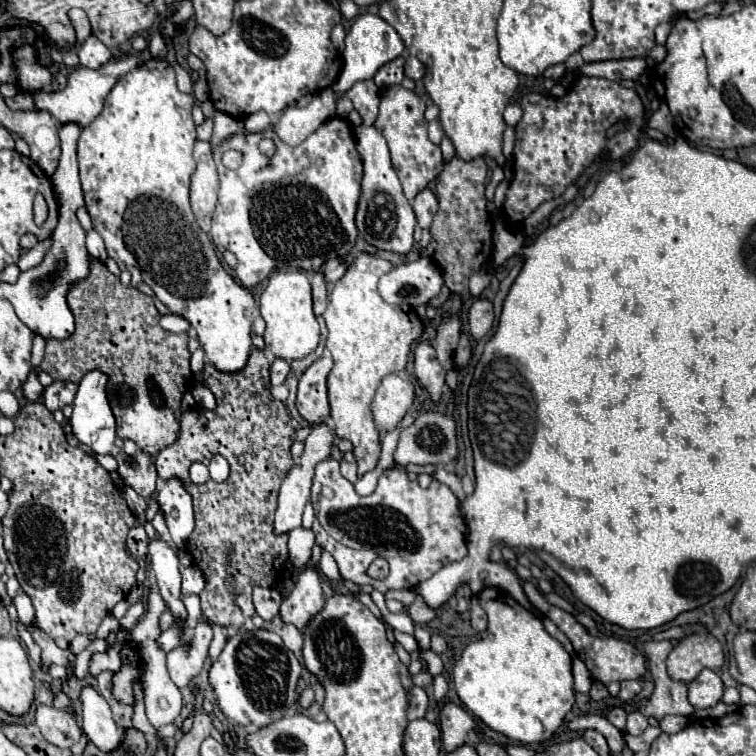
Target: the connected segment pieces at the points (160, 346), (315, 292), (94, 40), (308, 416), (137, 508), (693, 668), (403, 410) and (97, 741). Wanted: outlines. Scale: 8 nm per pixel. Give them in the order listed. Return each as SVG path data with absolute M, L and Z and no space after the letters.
M92 259L90 261L90 275L78 283L72 283L66 295L68 307L74 313L76 331L72 337L60 341L50 339L46 343L46 353L40 363L40 369L52 375L56 381L72 381L80 383L80 379L88 371L100 371L108 377L106 395L116 417L116 433L120 439L132 439L142 451L156 455L164 447L172 445L178 439L180 431L180 401L188 389L190 377L190 351L186 347L188 335L186 333L168 333L160 327L158 319L160 313L154 307L152 297L144 295L136 287L124 287L116 275L108 271L108 267Z
M314 273L312 275L312 301L314 301L314 313L316 313L316 317L326 311L326 305L328 305L328 297L326 295L328 293L326 293L324 275L322 273Z
M90 35L84 41L84 45L78 49L78 57L80 57L80 65L88 69L98 69L100 65L106 65L112 59L112 53L98 37Z
M326 353L318 361L314 361L300 377L296 409L302 415L302 419L308 421L310 425L324 423L330 417L328 389L326 389L326 377L330 369L332 369L332 357Z
M126 487L126 489L124 489L124 499L126 499L130 511L132 511L136 517L144 519L144 511L146 511L146 507L148 507L148 505L146 505L146 499L140 497L132 487Z
M692 633L678 641L668 655L668 673L674 681L690 683L702 669L718 671L724 665L724 649L708 633Z
M386 375L372 401L372 415L378 431L388 433L398 427L414 401L414 387L398 375Z
M90 685L82 687L80 699L82 699L82 731L94 745L98 745L98 749L102 751L116 749L122 741L122 731L116 727L106 699Z

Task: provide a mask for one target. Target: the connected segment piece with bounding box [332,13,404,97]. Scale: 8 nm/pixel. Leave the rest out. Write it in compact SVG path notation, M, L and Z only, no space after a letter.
M362 13L354 19L350 31L346 33L346 49L342 53L344 57L344 67L342 73L338 77L338 81L332 85L332 91L336 97L342 97L356 81L364 81L364 79L372 79L374 73L388 61L396 59L402 55L404 51L404 43L400 39L400 35L394 31L392 25L388 25L384 19L380 19L378 15L372 13Z

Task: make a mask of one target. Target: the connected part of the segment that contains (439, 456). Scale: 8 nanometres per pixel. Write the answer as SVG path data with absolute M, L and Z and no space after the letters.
M422 411L420 417L400 433L398 449L394 453L396 463L400 465L448 465L458 455L458 441L456 441L456 423L452 417L438 413L438 411Z

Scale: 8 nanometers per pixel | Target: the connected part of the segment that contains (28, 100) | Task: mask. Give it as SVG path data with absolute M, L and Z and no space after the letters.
M23 91L18 92L13 98L5 99L5 103L12 110L38 110L34 104L32 95Z

